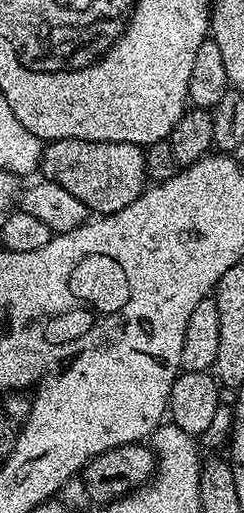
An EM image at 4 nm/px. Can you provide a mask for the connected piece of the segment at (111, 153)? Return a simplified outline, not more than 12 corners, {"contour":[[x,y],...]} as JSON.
{"contour":[[60,139],[40,173],[95,214],[148,188],[143,146]]}

